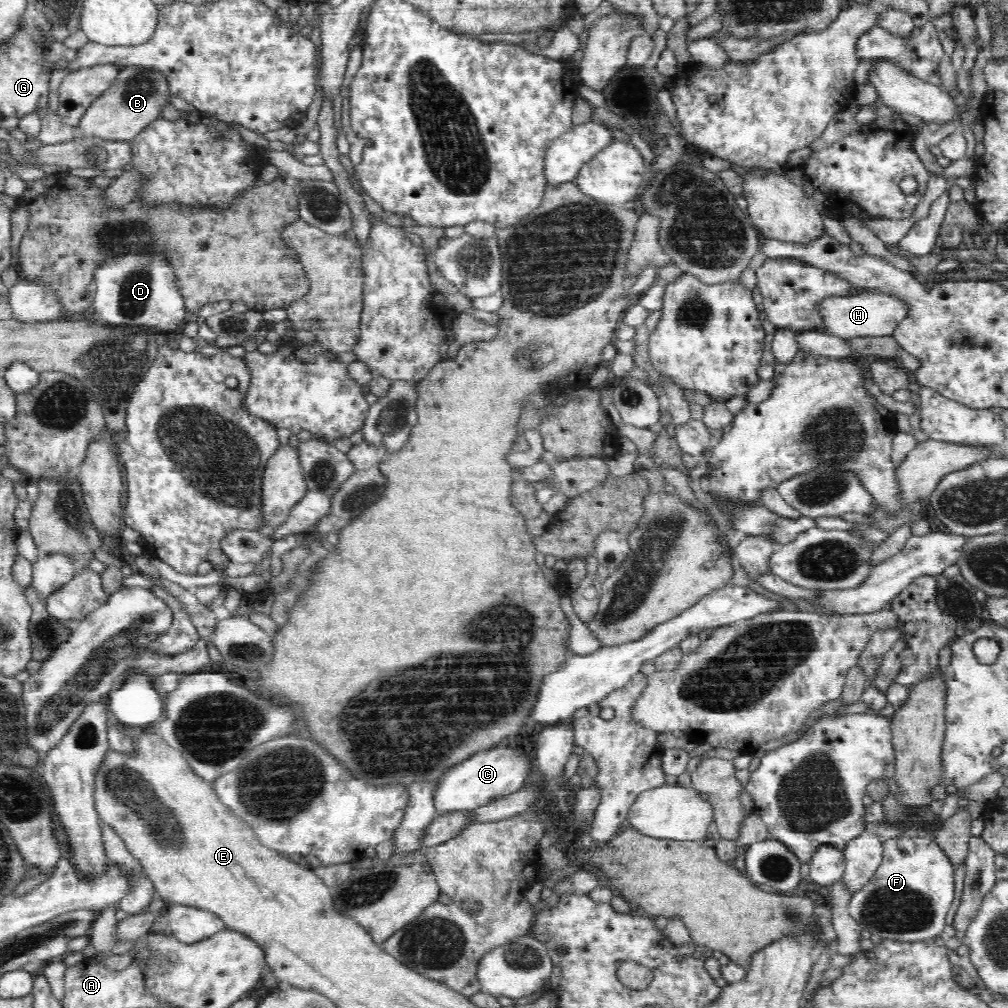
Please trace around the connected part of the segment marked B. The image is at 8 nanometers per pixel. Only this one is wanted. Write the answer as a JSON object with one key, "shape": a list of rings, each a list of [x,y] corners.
{"shape":[[[126,66],[120,69],[114,84],[103,92],[86,109],[77,124],[86,136],[95,136],[104,140],[132,140],[142,129],[160,117],[161,108],[170,104],[168,79],[157,70],[140,66]]]}

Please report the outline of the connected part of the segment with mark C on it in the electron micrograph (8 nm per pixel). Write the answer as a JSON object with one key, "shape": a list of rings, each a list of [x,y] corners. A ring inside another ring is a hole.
{"shape":[[[492,748],[474,754],[470,760],[454,764],[438,778],[434,806],[438,814],[461,810],[473,810],[486,806],[493,800],[508,796],[520,790],[530,774],[530,761],[527,756],[512,748]]]}

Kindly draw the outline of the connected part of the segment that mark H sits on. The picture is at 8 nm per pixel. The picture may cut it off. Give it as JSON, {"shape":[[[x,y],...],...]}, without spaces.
{"shape":[[[868,291],[856,295],[831,296],[817,304],[821,316],[818,330],[838,338],[856,338],[856,336],[890,336],[899,322],[907,315],[908,307],[903,300],[888,296],[880,291]]]}

